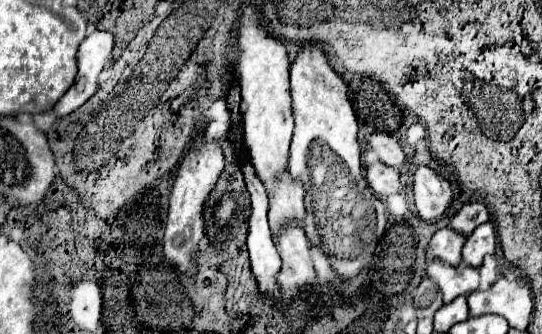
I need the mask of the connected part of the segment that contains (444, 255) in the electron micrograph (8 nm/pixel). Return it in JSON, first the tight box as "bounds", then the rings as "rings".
{"bounds":[429,228,465,266],"rings":[[[443,228],[437,230],[429,242],[429,254],[435,260],[441,260],[449,266],[459,266],[461,258],[459,258],[459,250],[463,248],[465,236],[455,234],[451,228]]]}

